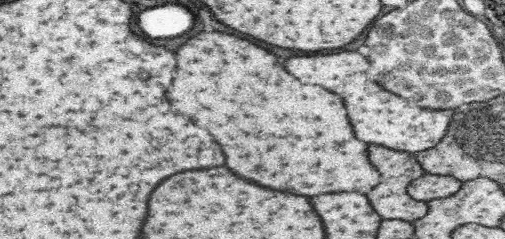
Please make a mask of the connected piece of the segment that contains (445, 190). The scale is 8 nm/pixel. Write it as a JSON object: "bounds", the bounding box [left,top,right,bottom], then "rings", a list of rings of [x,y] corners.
{"bounds":[409,175,462,201],"rings":[[[423,175],[421,179],[409,185],[409,195],[417,201],[431,201],[441,199],[457,193],[461,189],[462,181],[455,177],[437,177],[437,175]]]}

